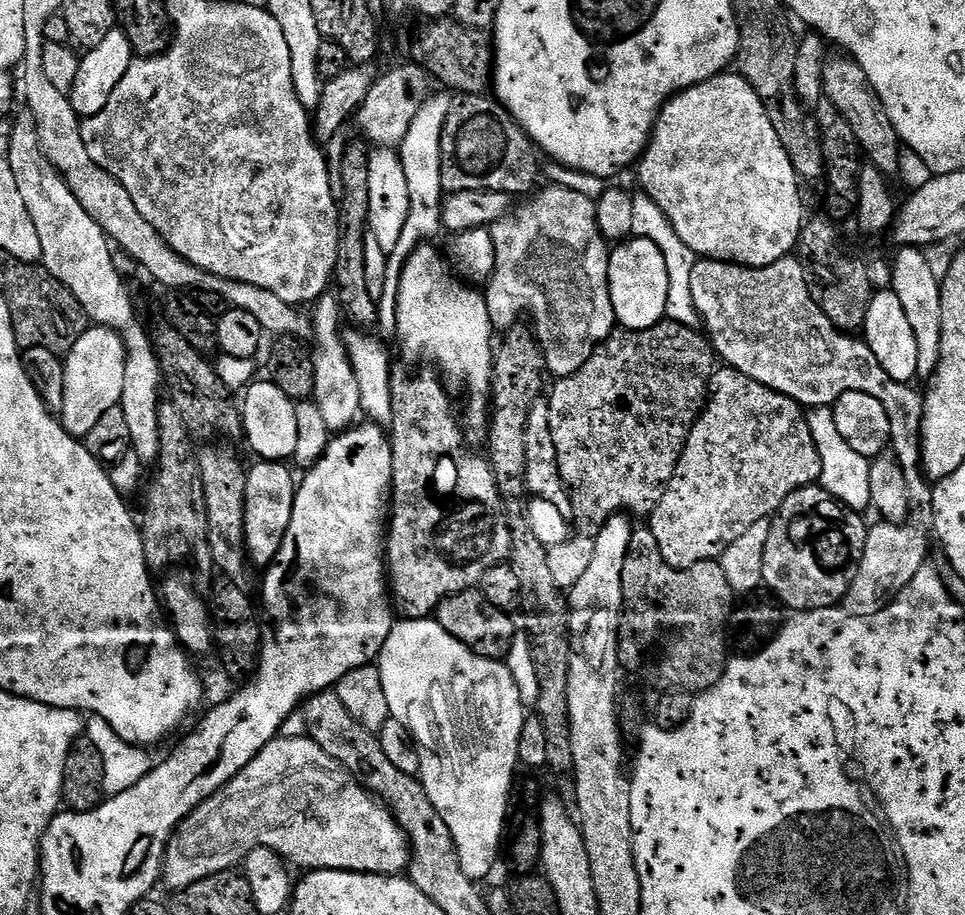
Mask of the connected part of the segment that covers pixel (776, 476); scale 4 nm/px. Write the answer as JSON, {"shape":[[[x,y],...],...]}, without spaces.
{"shape":[[[717,367],[712,373],[710,399],[705,403],[704,411],[701,412],[700,417],[696,420],[696,425],[692,427],[692,433],[688,435],[684,453],[678,462],[671,482],[665,488],[658,506],[650,514],[650,521],[652,520],[650,530],[658,542],[658,550],[662,554],[662,558],[667,564],[675,568],[689,568],[703,560],[714,560],[723,556],[730,545],[738,542],[738,538],[742,538],[742,534],[746,534],[746,530],[750,530],[750,526],[754,526],[754,522],[768,520],[769,517],[777,512],[782,506],[782,502],[786,502],[786,498],[790,494],[794,494],[799,488],[815,485],[820,479],[821,470],[822,462],[820,461],[818,448],[814,444],[814,437],[808,425],[808,418],[805,409],[798,401],[792,400],[790,397],[781,394],[781,392],[774,391],[772,388],[767,388],[762,382],[742,374],[736,368]]]}

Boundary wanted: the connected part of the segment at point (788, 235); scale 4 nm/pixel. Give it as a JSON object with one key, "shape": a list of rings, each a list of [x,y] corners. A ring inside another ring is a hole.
{"shape":[[[739,74],[728,75],[712,76],[706,82],[696,84],[684,92],[677,92],[661,108],[660,117],[656,119],[656,125],[652,127],[651,141],[638,161],[640,188],[644,194],[651,196],[654,202],[658,204],[678,236],[682,238],[682,242],[695,252],[697,257],[706,260],[720,260],[723,264],[740,264],[744,268],[765,268],[774,262],[791,257],[794,249],[799,245],[806,223],[804,200],[800,197],[802,184],[782,146],[782,142],[778,138],[778,130],[774,130],[774,122],[770,122],[758,94],[746,83],[743,76]]]}

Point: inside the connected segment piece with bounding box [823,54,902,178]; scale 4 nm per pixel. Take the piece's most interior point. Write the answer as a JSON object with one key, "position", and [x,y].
{"position":[845,85]}

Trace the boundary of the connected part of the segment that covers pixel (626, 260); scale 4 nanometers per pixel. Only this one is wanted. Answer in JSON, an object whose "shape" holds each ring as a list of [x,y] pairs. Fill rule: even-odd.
{"shape":[[[629,238],[617,243],[608,258],[610,302],[614,306],[616,323],[621,329],[633,332],[646,330],[665,319],[668,278],[662,250],[646,239]]]}

